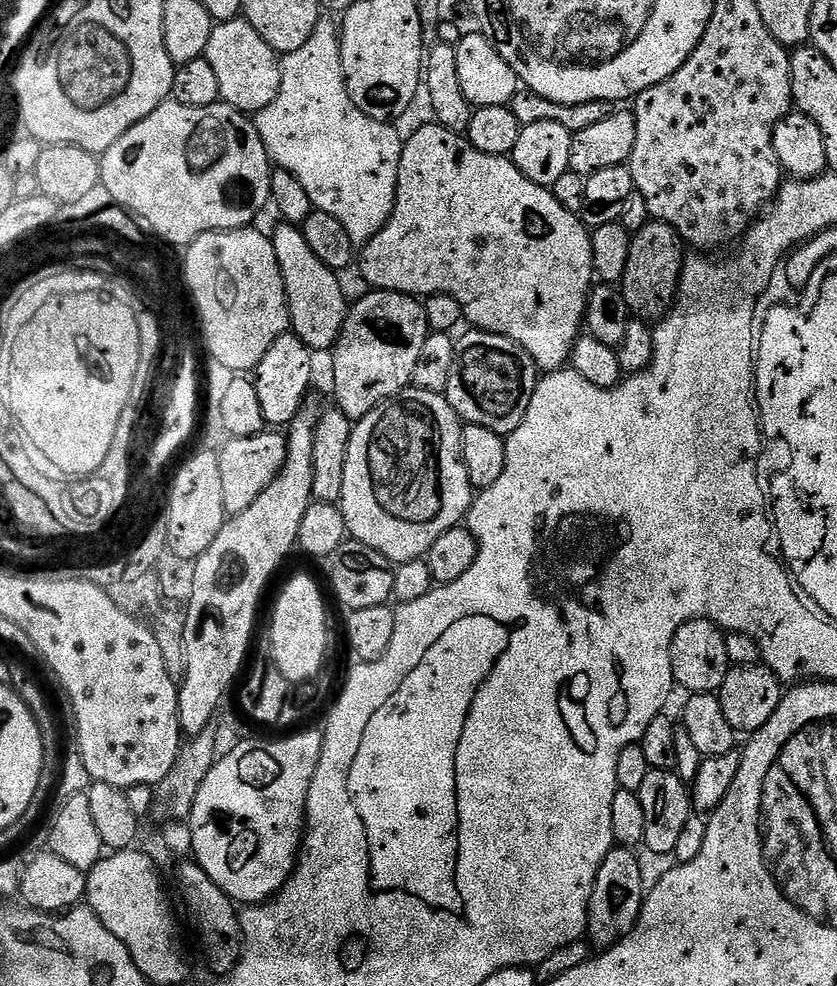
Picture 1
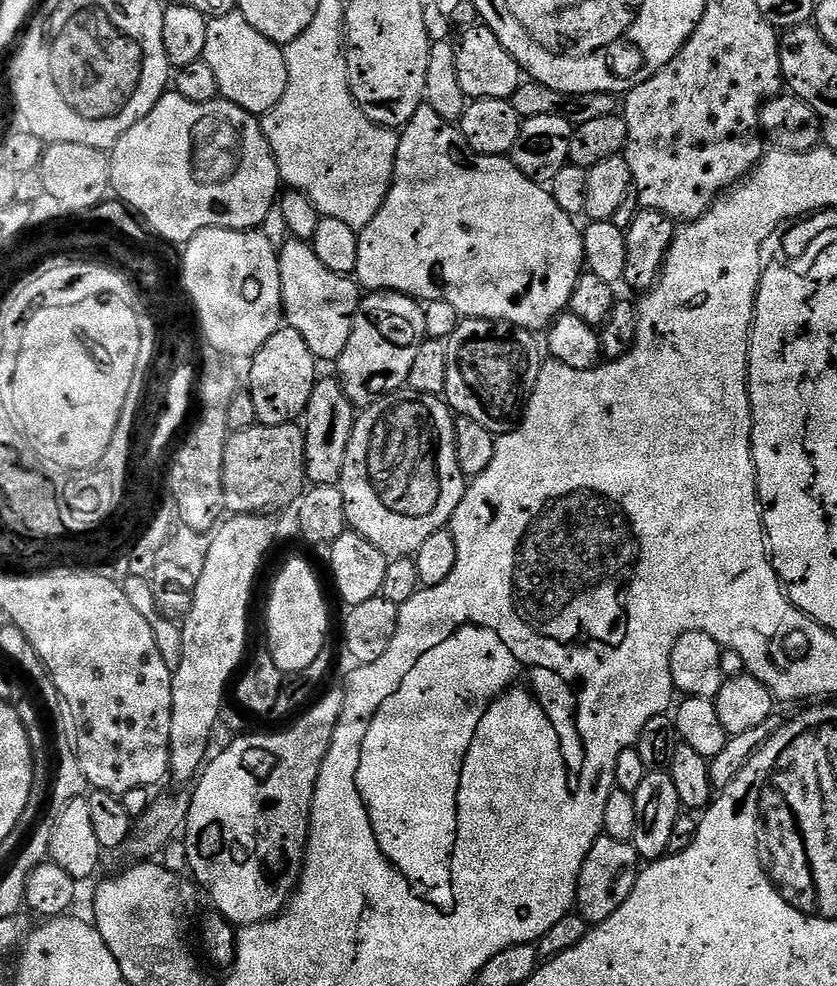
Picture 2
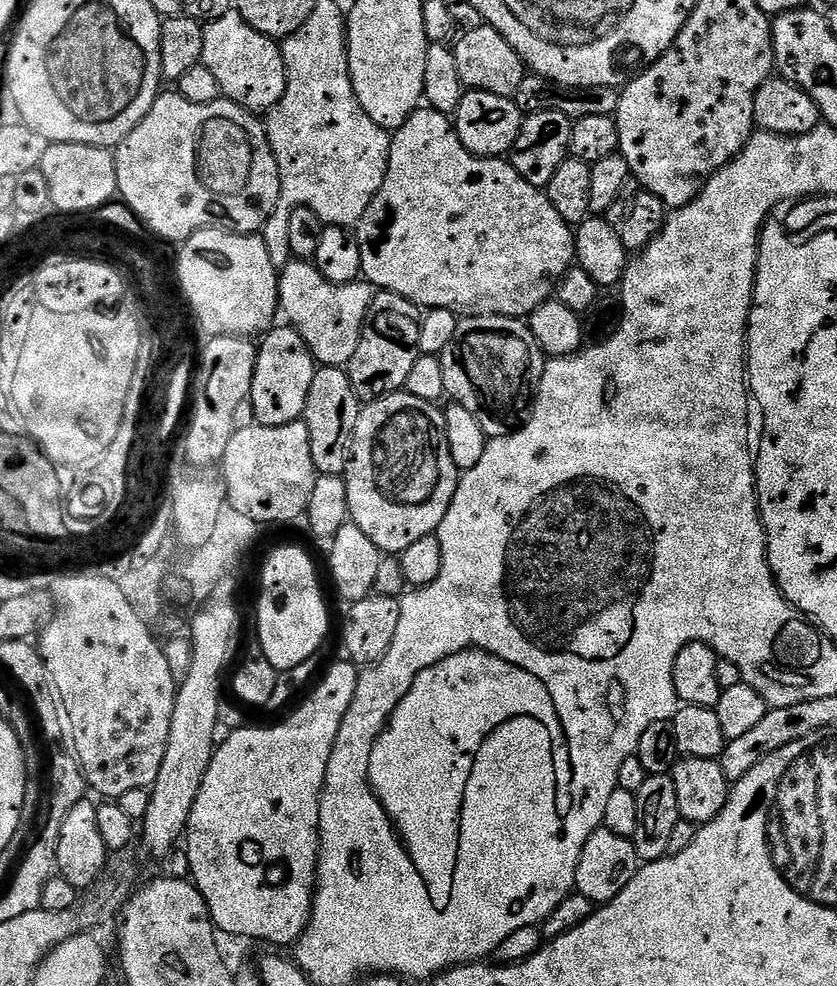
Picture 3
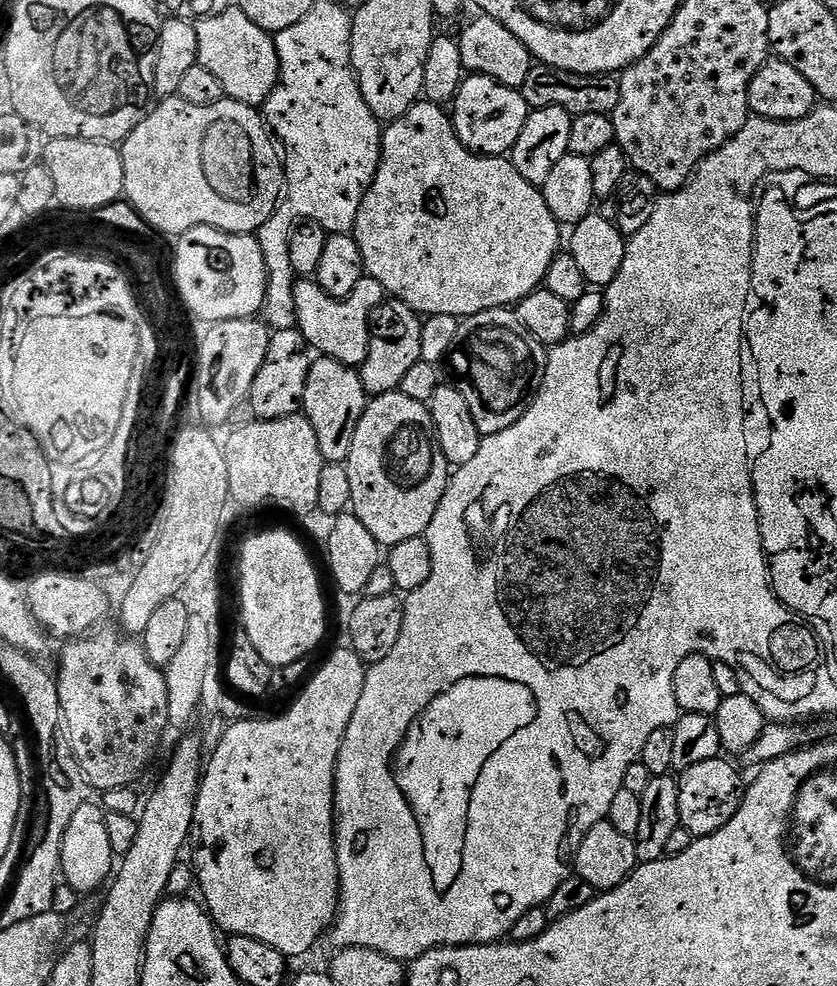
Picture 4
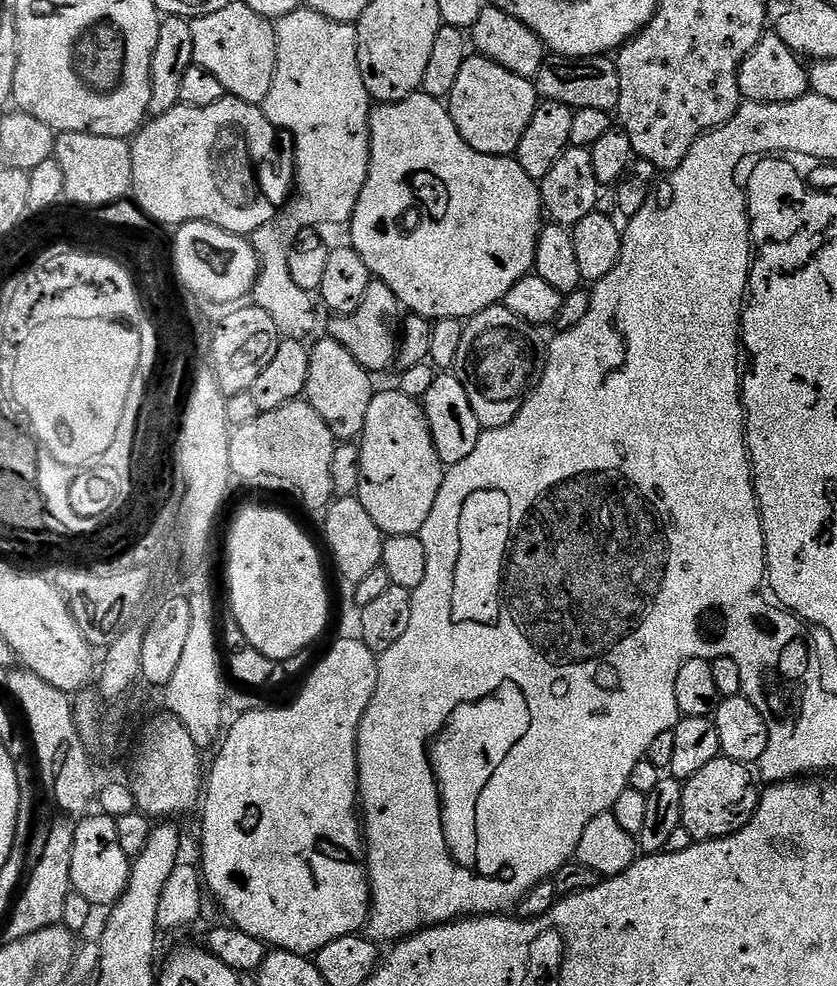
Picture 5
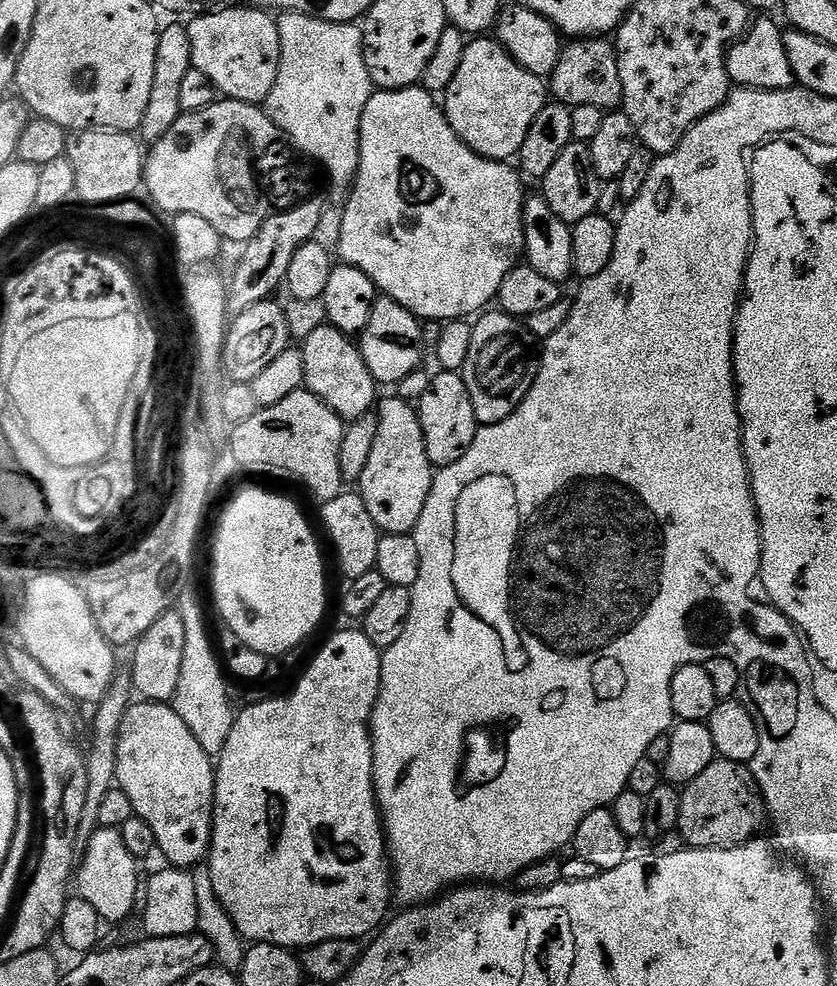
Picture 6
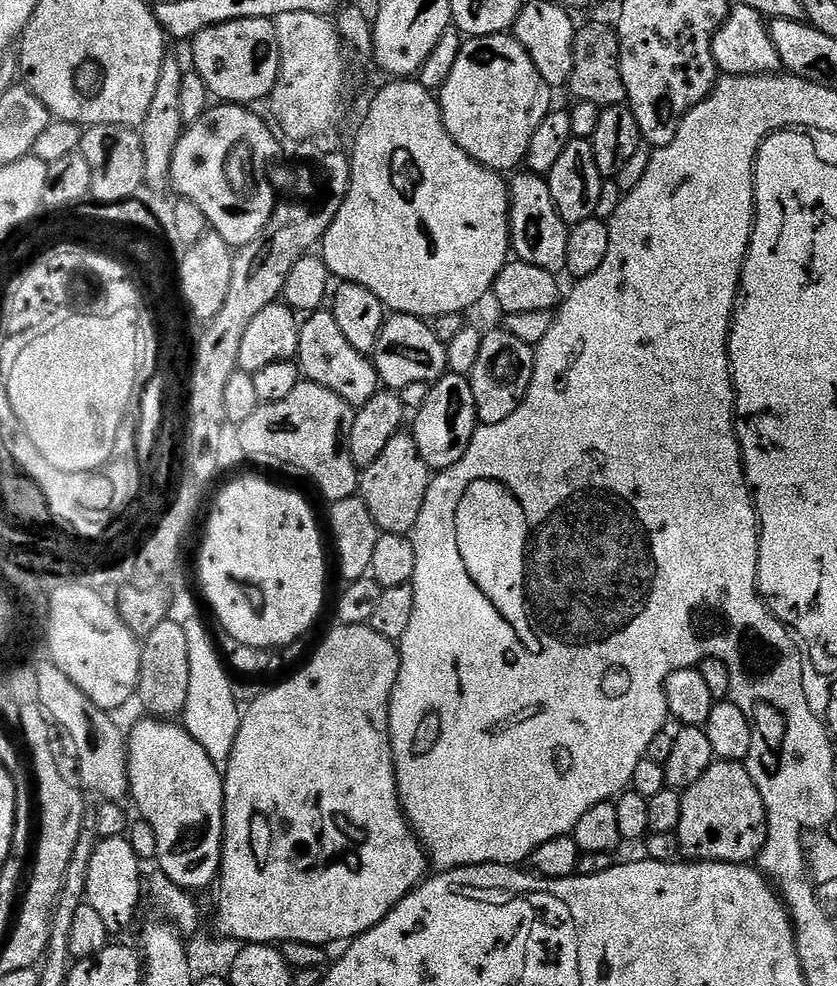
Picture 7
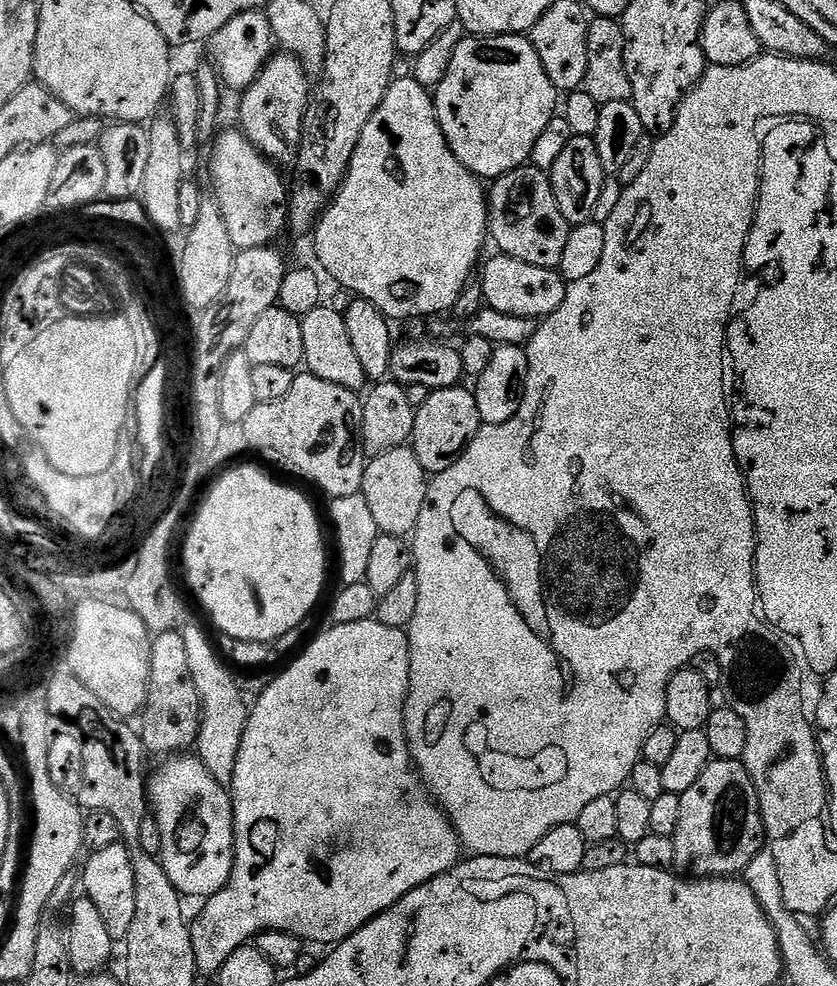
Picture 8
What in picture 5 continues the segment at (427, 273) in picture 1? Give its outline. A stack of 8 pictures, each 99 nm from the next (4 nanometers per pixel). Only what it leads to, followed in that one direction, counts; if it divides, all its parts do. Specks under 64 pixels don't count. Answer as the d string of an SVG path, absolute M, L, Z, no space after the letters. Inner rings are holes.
M423 90L406 97L402 102L376 104L372 115L368 118L368 129L370 130L370 166L366 186L362 186L358 206L354 206L354 214L350 221L352 249L362 258L362 262L366 262L366 266L375 279L386 282L386 286L394 290L401 305L411 315L421 316L429 322L437 320L467 322L482 310L497 307L506 298L506 294L510 294L514 282L518 282L535 269L536 247L542 227L539 183L532 180L530 174L526 174L526 170L522 170L522 166L512 156L482 154L469 146L462 138L462 134L458 134L458 126L454 126L447 107L441 101L430 98Z

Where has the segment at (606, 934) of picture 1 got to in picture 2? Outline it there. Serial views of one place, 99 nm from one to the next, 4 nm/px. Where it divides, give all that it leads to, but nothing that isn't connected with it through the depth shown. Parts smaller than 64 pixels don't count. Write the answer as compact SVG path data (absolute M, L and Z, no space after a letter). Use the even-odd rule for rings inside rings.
M601 834L594 842L590 854L586 854L586 862L582 866L582 874L578 874L578 890L576 891L575 911L595 926L606 922L626 898L630 898L630 890L638 882L642 871L640 855L636 853L636 845L631 842L618 842L618 838L610 838Z

